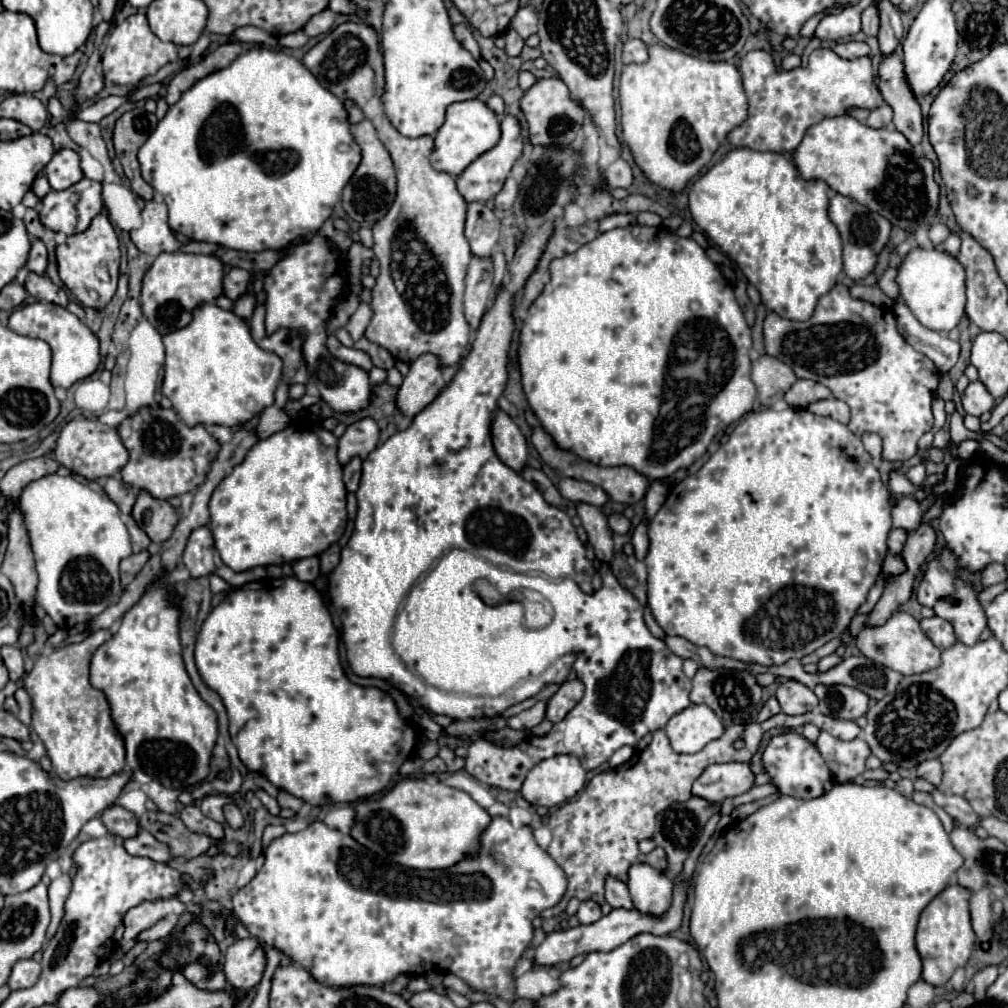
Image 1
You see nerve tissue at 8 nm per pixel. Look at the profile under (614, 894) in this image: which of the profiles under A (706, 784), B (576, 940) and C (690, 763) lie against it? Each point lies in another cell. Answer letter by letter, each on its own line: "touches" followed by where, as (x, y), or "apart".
A: apart
B: touches (623, 907)
C: touches (604, 883)

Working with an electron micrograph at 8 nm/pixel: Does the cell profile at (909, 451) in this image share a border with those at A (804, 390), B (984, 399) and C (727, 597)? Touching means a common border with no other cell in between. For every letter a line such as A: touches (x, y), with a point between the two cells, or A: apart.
A: touches (818, 382)
B: apart
C: touches (852, 431)

